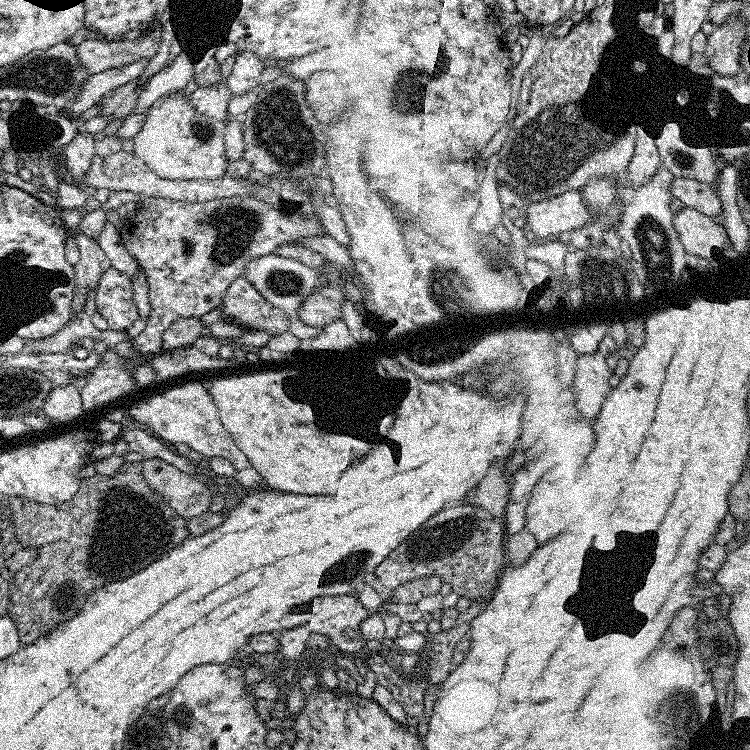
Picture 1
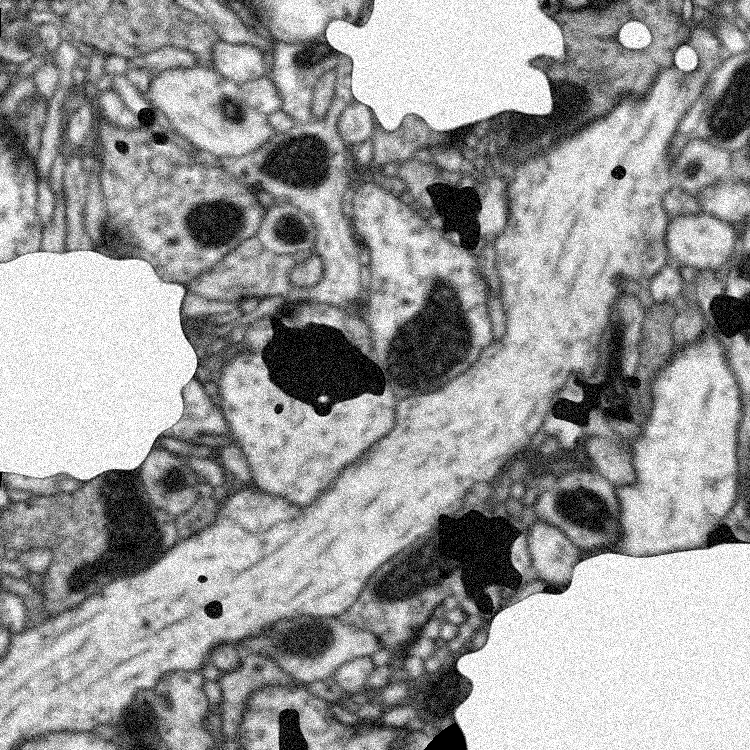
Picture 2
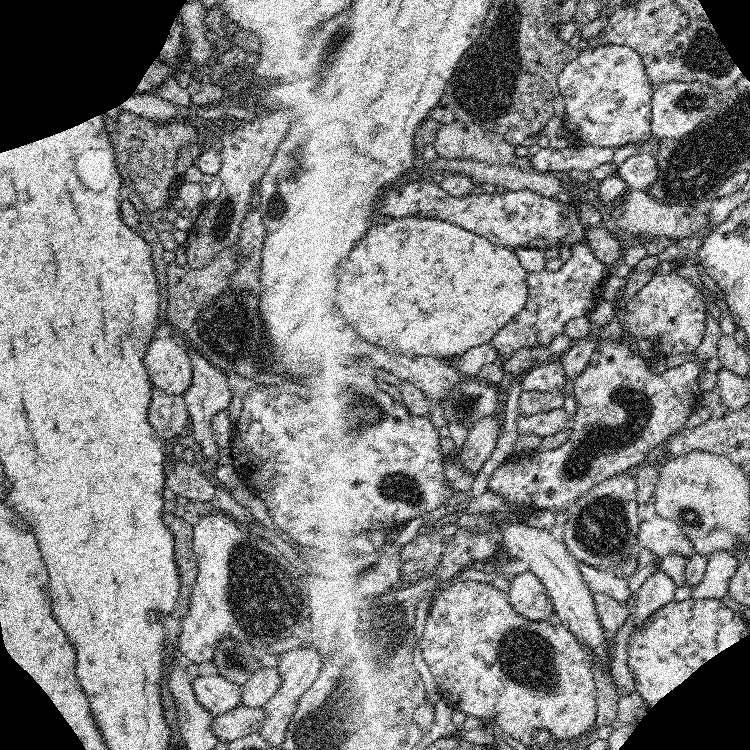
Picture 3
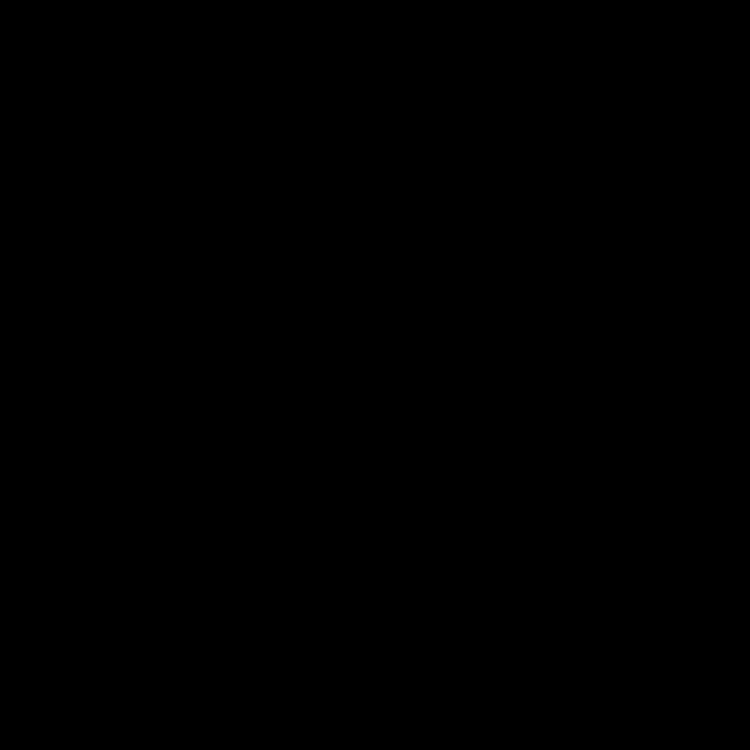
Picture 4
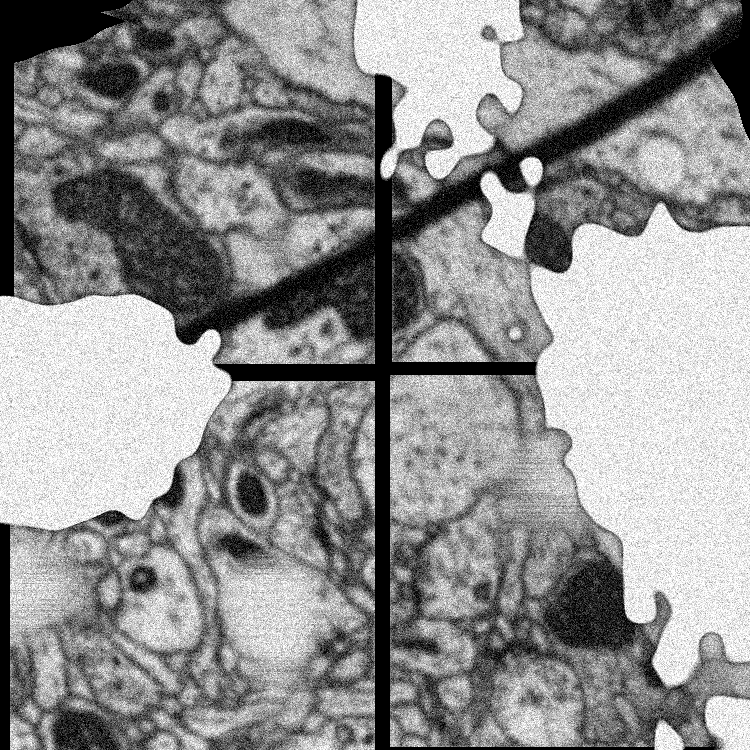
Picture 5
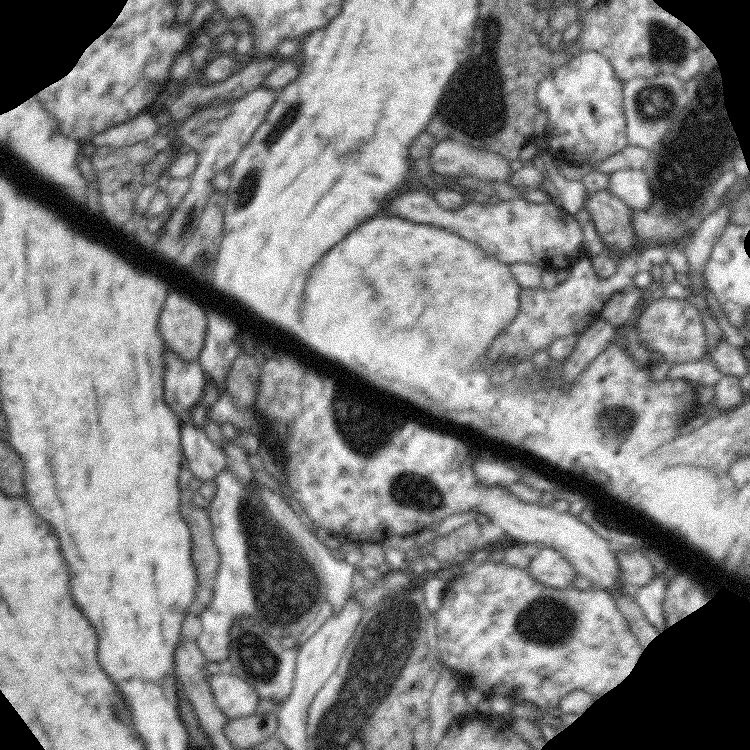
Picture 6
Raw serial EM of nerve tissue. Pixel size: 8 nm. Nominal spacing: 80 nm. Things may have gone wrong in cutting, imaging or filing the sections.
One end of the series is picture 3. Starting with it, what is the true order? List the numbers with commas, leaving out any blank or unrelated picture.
3, 6, 1, 5, 2

